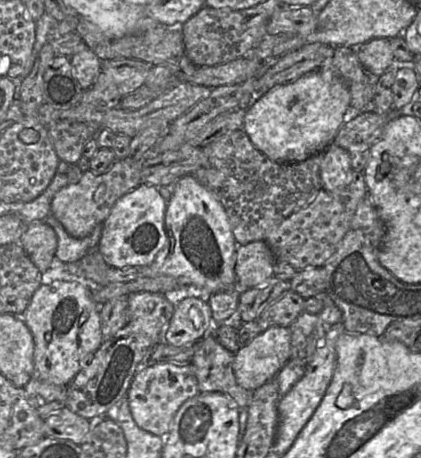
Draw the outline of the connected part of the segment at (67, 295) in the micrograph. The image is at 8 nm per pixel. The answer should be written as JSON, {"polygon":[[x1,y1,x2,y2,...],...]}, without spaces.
{"polygon":[[78,282,41,284,20,316,34,341,34,377,67,387,102,343,100,315,91,290]]}

